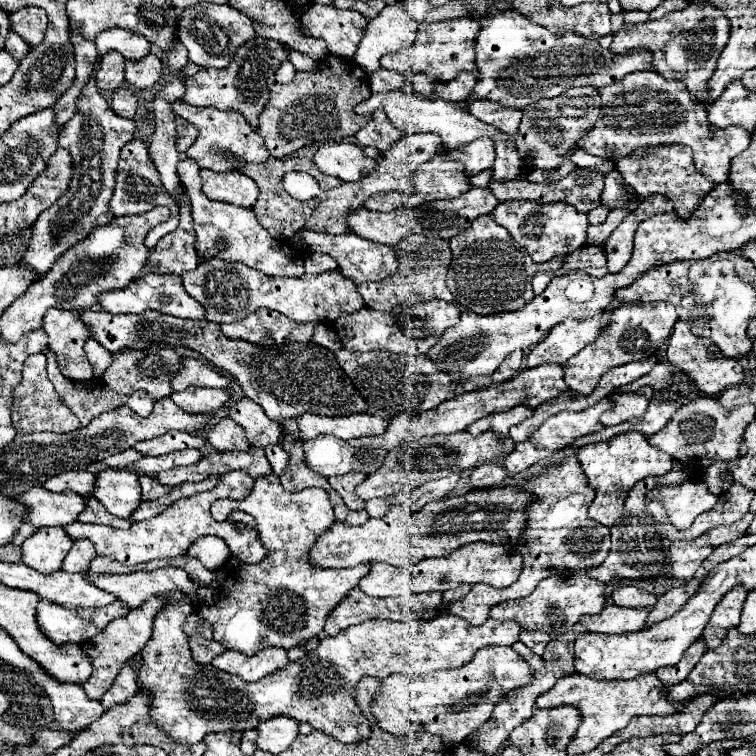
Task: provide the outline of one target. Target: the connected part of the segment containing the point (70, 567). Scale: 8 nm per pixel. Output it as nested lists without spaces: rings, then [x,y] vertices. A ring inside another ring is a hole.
[[[74,540],[72,550],[68,552],[68,556],[64,558],[62,570],[66,572],[86,572],[90,566],[90,560],[96,556],[92,542],[90,540]]]

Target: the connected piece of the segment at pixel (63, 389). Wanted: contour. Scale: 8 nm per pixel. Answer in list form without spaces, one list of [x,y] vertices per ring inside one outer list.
[[[46,348],[44,356],[48,358],[48,380],[56,386],[56,392],[66,402],[66,406],[80,418],[80,424],[90,424],[92,418],[102,414],[102,410],[112,410],[124,406],[126,396],[112,392],[100,378],[86,382],[74,382],[62,376],[56,354]]]

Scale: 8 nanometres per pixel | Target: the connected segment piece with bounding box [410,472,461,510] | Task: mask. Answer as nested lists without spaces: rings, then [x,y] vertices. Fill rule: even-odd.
[[[452,472],[450,477],[426,482],[413,490],[410,495],[413,495],[413,502],[417,505],[418,510],[430,502],[442,500],[444,496],[448,496],[460,477],[461,472]]]

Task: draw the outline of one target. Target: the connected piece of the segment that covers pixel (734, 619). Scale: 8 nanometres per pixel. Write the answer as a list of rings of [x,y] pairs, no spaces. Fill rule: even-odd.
[[[732,588],[724,600],[720,600],[720,604],[716,604],[712,618],[708,622],[708,626],[704,628],[704,636],[702,640],[706,642],[706,648],[716,648],[720,646],[720,640],[724,638],[724,632],[730,628],[736,628],[740,622],[740,612],[746,600],[746,588]]]

